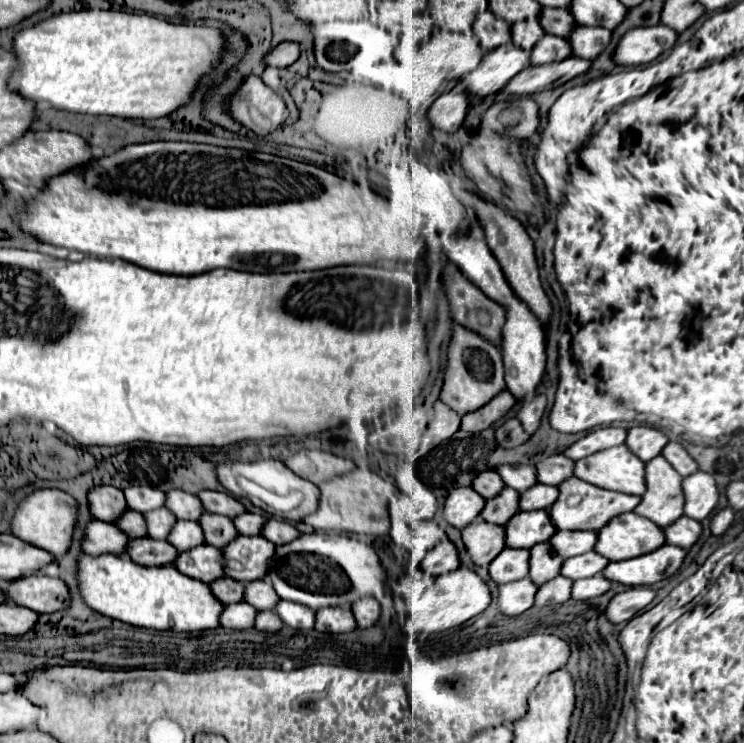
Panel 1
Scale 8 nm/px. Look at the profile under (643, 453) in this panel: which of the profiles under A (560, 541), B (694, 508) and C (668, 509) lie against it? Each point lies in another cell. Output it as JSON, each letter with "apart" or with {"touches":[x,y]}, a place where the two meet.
{"A":"apart","B":"apart","C":{"touches":[653,458]}}

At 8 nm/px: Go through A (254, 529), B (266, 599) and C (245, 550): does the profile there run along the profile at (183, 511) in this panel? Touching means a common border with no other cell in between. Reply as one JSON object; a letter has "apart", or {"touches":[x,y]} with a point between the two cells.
{"A":"apart","B":"apart","C":"apart"}

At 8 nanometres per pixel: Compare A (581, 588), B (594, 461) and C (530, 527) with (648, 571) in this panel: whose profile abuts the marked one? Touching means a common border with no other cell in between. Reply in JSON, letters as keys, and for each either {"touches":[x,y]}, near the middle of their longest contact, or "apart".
{"A":{"touches":[607,578]},"B":"apart","C":"apart"}

